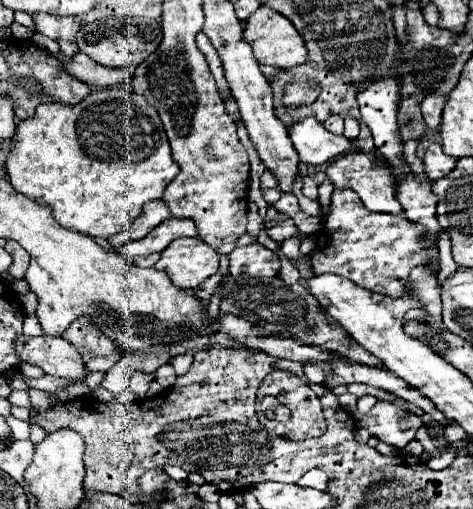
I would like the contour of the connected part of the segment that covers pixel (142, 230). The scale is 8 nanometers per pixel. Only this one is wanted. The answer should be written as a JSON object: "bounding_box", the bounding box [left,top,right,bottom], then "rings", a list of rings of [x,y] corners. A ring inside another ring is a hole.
{"bounding_box":[109,200,171,250],"rings":[[[153,200],[153,202],[147,202],[143,214],[135,220],[133,228],[127,230],[127,232],[121,232],[117,236],[113,236],[109,242],[111,246],[115,246],[115,250],[127,242],[127,240],[137,240],[137,238],[145,238],[157,224],[161,224],[163,220],[171,218],[171,212],[167,208],[167,204],[163,200]]]}

